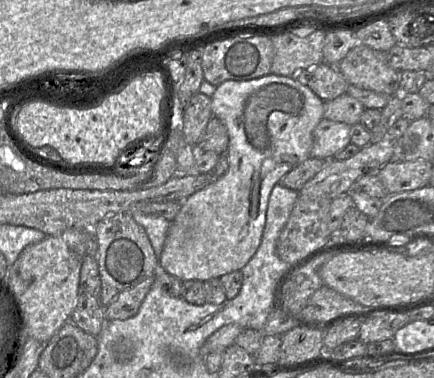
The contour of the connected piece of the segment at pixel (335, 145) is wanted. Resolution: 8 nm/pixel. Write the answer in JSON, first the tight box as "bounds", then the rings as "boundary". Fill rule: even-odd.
{"bounds":[311,118,351,159],"boundary":[[[323,118],[313,133],[311,157],[334,159],[334,155],[349,143],[351,126]]]}

